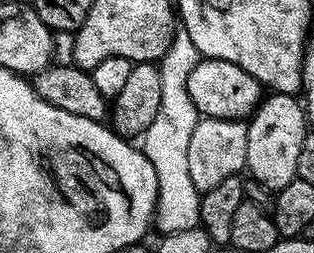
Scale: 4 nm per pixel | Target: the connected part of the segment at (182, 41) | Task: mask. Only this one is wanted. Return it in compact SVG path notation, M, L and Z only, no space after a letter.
M175 31L172 46L163 54L158 69L160 70L160 110L146 131L140 137L143 154L152 162L156 170L158 183L158 201L154 207L153 227L159 228L162 236L176 234L182 228L192 230L199 227L196 215L196 191L192 186L192 177L188 175L188 141L192 139L192 130L200 118L192 97L188 94L188 74L192 74L200 57L192 38L184 31Z

